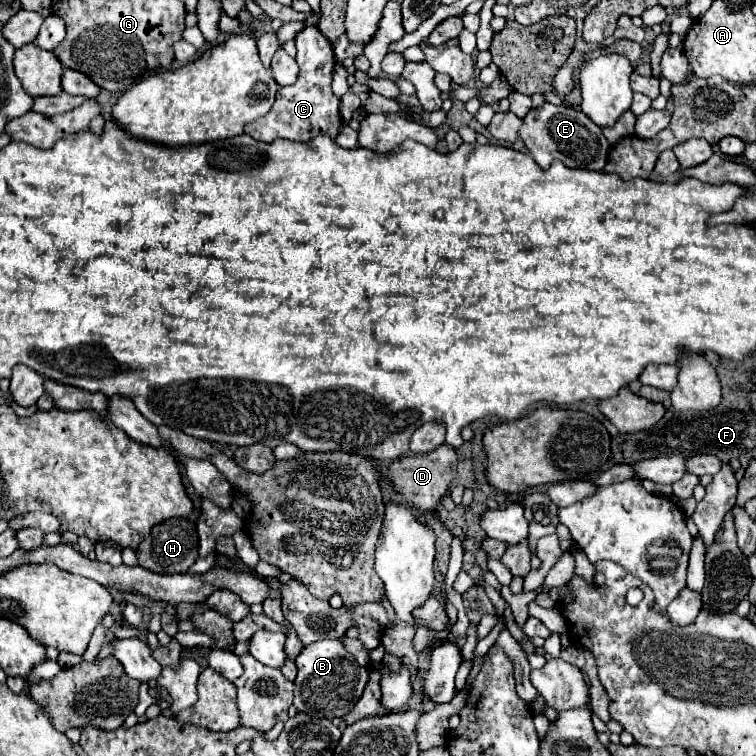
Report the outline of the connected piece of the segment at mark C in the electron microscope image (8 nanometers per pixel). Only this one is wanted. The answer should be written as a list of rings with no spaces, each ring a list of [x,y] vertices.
[[[308,24],[302,32],[296,34],[296,62],[300,66],[298,80],[292,86],[284,86],[276,94],[276,102],[272,110],[262,116],[256,122],[250,122],[246,126],[246,134],[252,136],[254,140],[262,142],[272,142],[276,138],[284,140],[296,140],[296,142],[308,142],[314,136],[328,134],[332,140],[338,136],[340,126],[342,126],[342,116],[338,112],[340,100],[332,92],[332,72],[334,72],[334,52],[332,44],[326,40],[326,36],[318,30],[318,26]]]

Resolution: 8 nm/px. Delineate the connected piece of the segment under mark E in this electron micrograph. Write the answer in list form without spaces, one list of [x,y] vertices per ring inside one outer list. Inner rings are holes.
[[[542,104],[540,108],[532,108],[524,124],[520,128],[520,138],[524,140],[526,148],[530,150],[532,158],[540,164],[542,170],[548,170],[552,160],[562,160],[568,168],[588,168],[588,170],[602,170],[608,162],[610,142],[602,134],[602,128],[596,126],[582,110],[574,106],[554,106]]]

